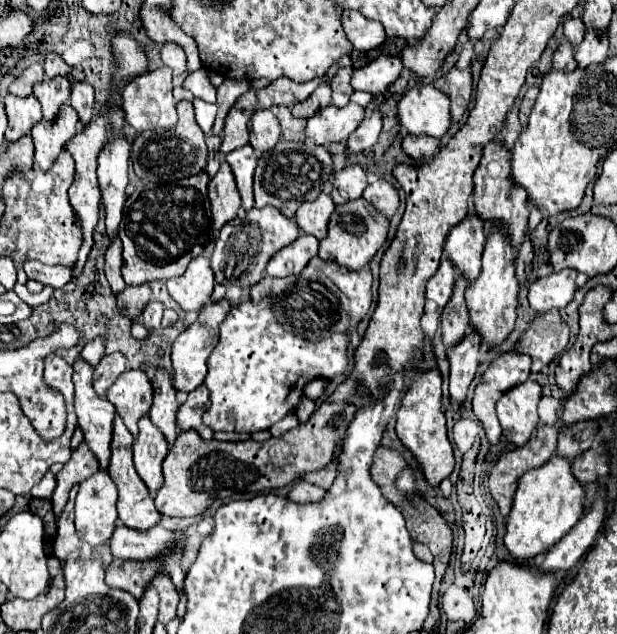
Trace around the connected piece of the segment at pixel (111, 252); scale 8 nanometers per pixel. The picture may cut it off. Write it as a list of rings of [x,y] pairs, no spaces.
[[[114,236],[112,244],[106,250],[106,266],[104,266],[106,278],[108,278],[114,294],[118,294],[118,292],[122,292],[126,288],[120,268],[122,268],[122,242],[120,242],[118,236]]]

